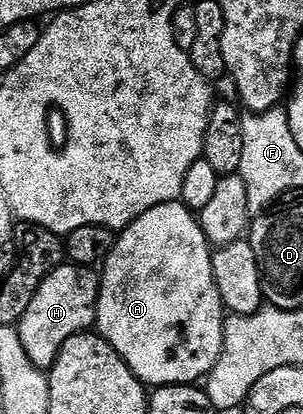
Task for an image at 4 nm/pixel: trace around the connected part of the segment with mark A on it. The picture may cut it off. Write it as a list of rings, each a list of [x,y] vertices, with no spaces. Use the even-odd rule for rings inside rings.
[[[180,200],[159,204],[143,216],[135,219],[130,226],[116,235],[113,250],[104,260],[103,269],[99,274],[99,289],[97,292],[97,317],[95,319],[96,333],[100,334],[105,341],[113,345],[113,350],[131,368],[133,375],[144,382],[146,387],[156,388],[159,386],[187,386],[202,381],[215,368],[215,364],[221,355],[223,340],[225,339],[225,319],[227,311],[221,304],[221,297],[217,291],[217,285],[213,279],[213,256],[211,243],[205,238],[198,215],[186,208]]]

